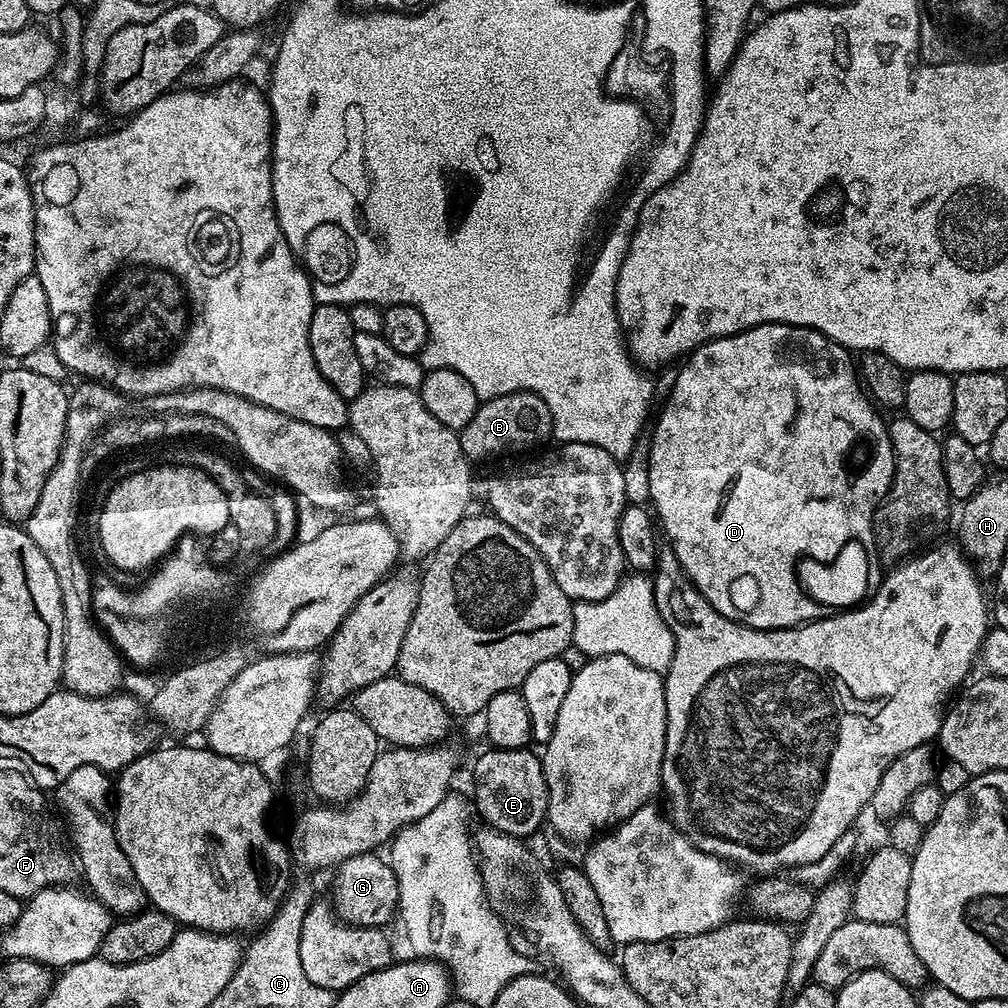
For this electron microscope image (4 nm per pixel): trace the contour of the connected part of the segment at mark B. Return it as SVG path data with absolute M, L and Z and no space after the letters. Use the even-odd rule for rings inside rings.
M516 391L481 401L472 420L458 432L462 452L471 462L500 454L520 452L542 441L553 431L554 421L549 407L533 392Z

